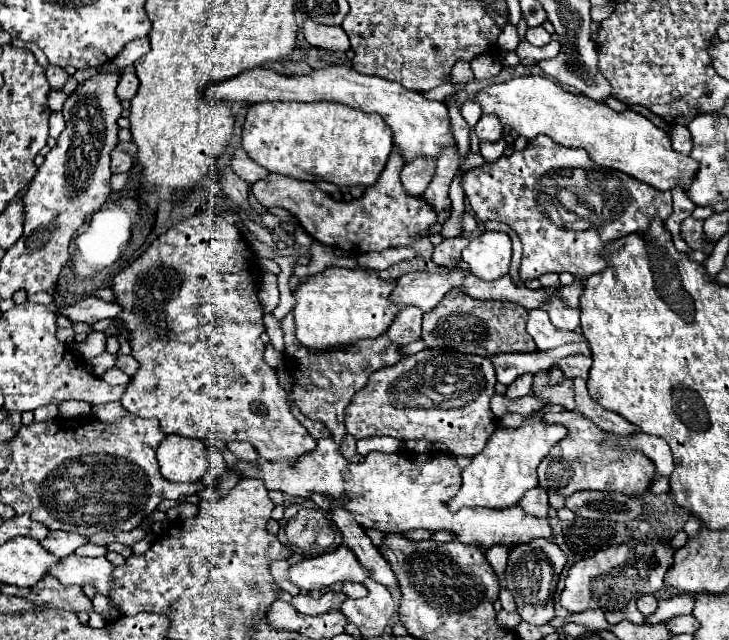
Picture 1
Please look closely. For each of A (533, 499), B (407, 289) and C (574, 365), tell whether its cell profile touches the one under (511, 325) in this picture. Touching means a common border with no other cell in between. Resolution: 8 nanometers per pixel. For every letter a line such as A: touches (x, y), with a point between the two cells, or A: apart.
A: apart
B: touches (440, 301)
C: apart

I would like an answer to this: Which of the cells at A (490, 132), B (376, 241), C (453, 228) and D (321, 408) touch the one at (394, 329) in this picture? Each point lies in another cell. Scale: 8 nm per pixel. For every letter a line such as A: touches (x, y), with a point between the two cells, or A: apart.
A: apart
B: apart
C: apart
D: touches (390, 340)

